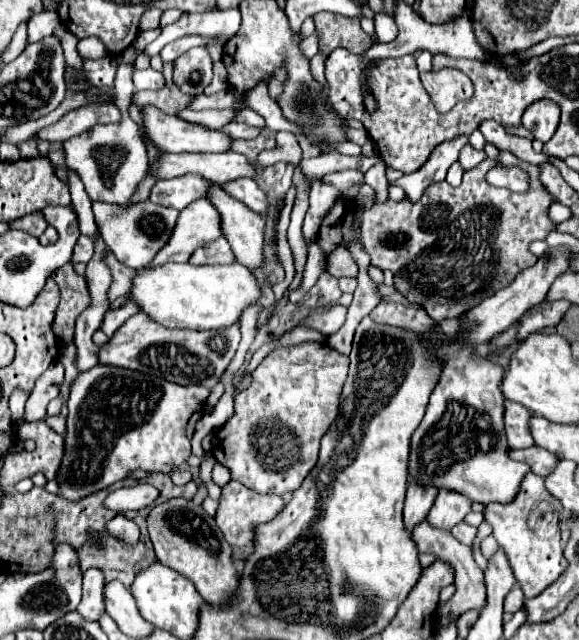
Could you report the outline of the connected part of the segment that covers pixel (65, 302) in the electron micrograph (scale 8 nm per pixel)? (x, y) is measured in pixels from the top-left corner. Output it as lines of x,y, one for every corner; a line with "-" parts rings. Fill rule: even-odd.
65,264
63,268
55,270
53,280
61,290
61,302
55,312
53,332
61,342
69,344
73,340
73,328
77,316
83,312
83,308
89,306
89,294
85,278
77,276
71,264

